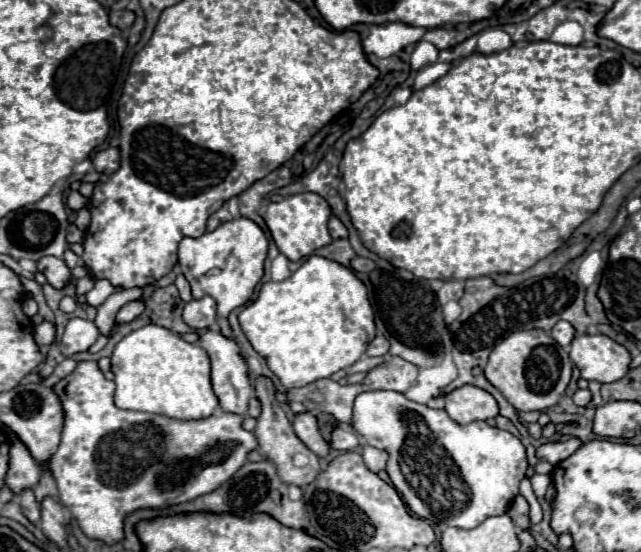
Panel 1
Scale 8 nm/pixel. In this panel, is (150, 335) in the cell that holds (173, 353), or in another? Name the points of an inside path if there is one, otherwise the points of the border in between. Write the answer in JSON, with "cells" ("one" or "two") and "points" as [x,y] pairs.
{"cells":"one","points":[[160,344]]}

